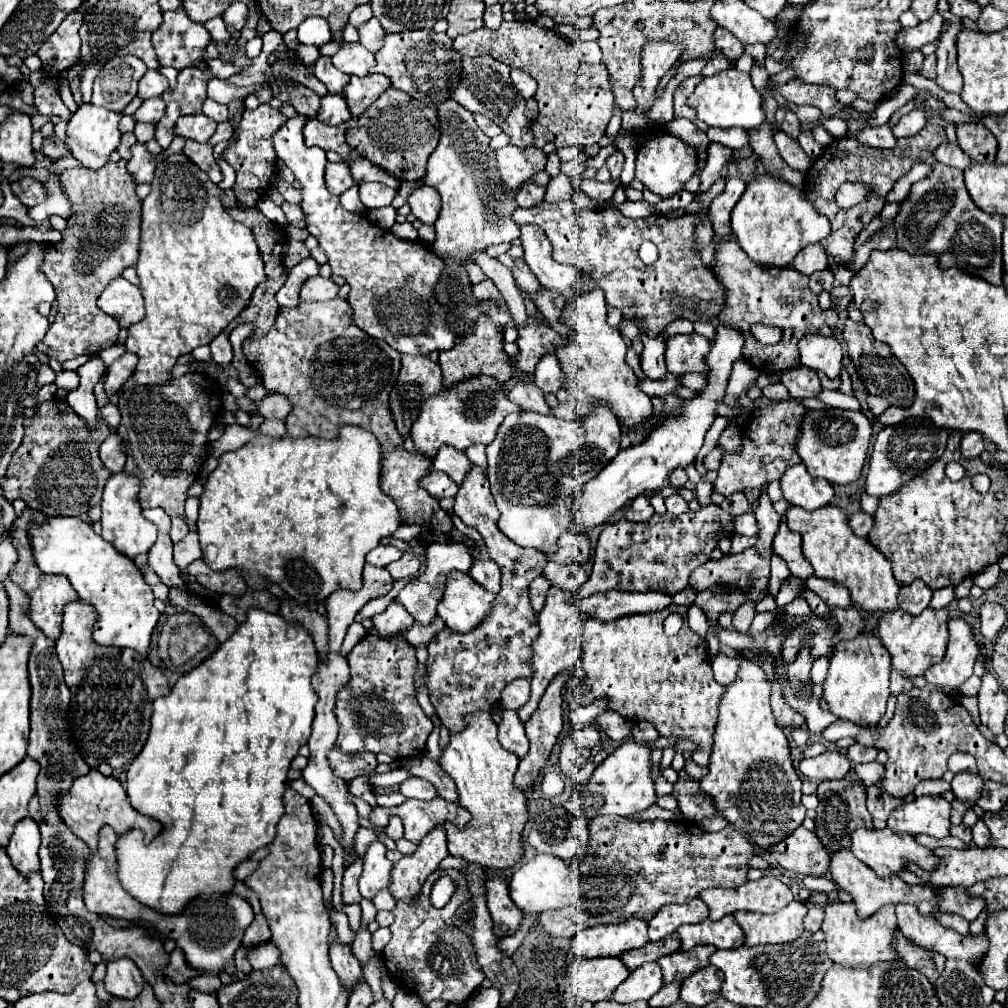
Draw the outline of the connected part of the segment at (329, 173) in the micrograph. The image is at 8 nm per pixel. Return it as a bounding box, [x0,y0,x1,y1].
[326,162,354,196]

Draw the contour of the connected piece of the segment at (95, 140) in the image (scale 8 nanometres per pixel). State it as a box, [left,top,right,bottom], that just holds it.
[66,102,122,168]

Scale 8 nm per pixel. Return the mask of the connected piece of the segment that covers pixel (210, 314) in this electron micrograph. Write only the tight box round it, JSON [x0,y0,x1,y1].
[126,152,266,388]

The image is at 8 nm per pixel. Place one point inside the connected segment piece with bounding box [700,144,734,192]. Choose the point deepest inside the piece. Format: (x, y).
(719, 155)

